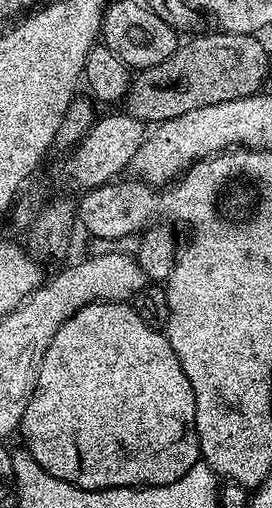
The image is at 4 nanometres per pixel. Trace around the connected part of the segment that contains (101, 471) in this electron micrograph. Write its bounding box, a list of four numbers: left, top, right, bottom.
[19,300,201,490]

